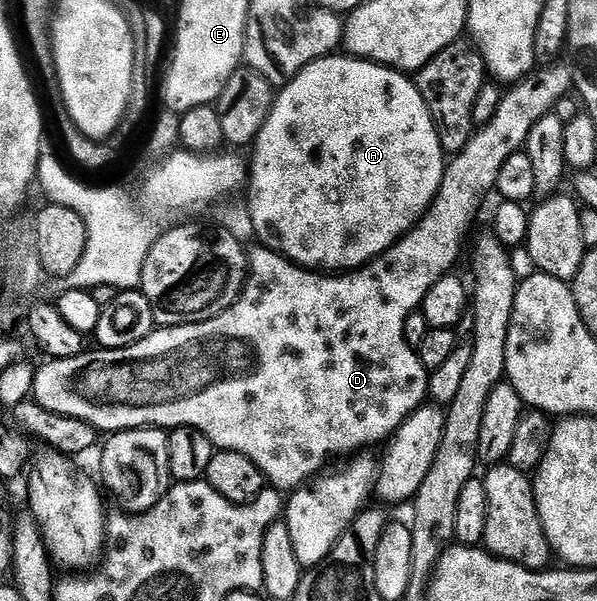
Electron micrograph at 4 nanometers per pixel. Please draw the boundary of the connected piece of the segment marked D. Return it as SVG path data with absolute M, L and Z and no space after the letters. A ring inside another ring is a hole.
M548 66L543 70L534 70L529 76L522 77L511 88L514 89L503 95L492 122L488 122L484 127L475 131L466 144L466 149L457 153L447 163L446 173L442 175L440 182L440 190L434 195L434 201L430 203L421 220L402 239L395 242L387 252L383 252L369 264L364 264L361 268L343 271L341 274L323 274L321 271L303 268L301 264L287 260L281 252L274 252L265 246L257 246L258 248L254 248L250 252L250 277L246 280L246 289L243 290L242 297L231 308L224 309L222 313L219 311L198 324L180 324L177 328L159 327L149 336L126 348L103 348L95 350L96 352L85 350L76 357L47 359L47 364L43 368L39 367L34 373L32 399L40 406L44 406L44 410L52 410L61 416L80 418L102 434L125 432L127 428L160 428L163 430L195 428L214 443L215 449L244 454L244 458L251 460L266 475L267 481L278 490L287 490L286 488L297 490L307 482L313 481L319 475L320 471L318 470L324 467L326 460L332 459L333 456L344 454L350 458L358 454L353 454L353 452L358 452L361 448L368 447L369 444L378 444L381 440L389 441L398 431L398 427L427 403L430 390L430 377L426 367L420 362L416 349L404 338L404 322L410 317L411 312L421 309L424 294L428 294L428 290L432 290L432 286L436 286L436 282L440 282L440 278L449 276L455 271L454 263L457 262L458 255L462 252L462 243L465 242L466 235L469 234L470 227L474 224L474 215L477 214L482 199L489 192L495 191L500 178L500 166L504 166L504 162L508 162L508 158L512 158L512 154L525 149L526 139L532 126L536 126L536 122L540 122L540 118L553 113L554 107L558 105L558 99L571 95L570 70L566 66Z

